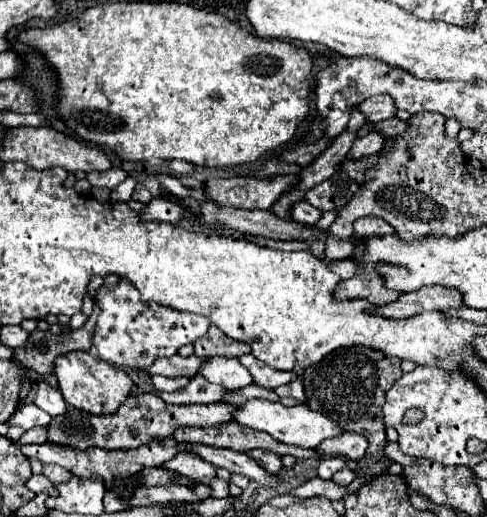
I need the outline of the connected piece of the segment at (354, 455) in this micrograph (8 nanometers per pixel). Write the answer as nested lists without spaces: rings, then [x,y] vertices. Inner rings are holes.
[[[340,434],[336,438],[328,438],[322,444],[318,444],[314,450],[318,452],[318,456],[322,458],[336,458],[336,456],[346,456],[350,460],[358,460],[366,454],[368,448],[368,440],[362,434]]]

